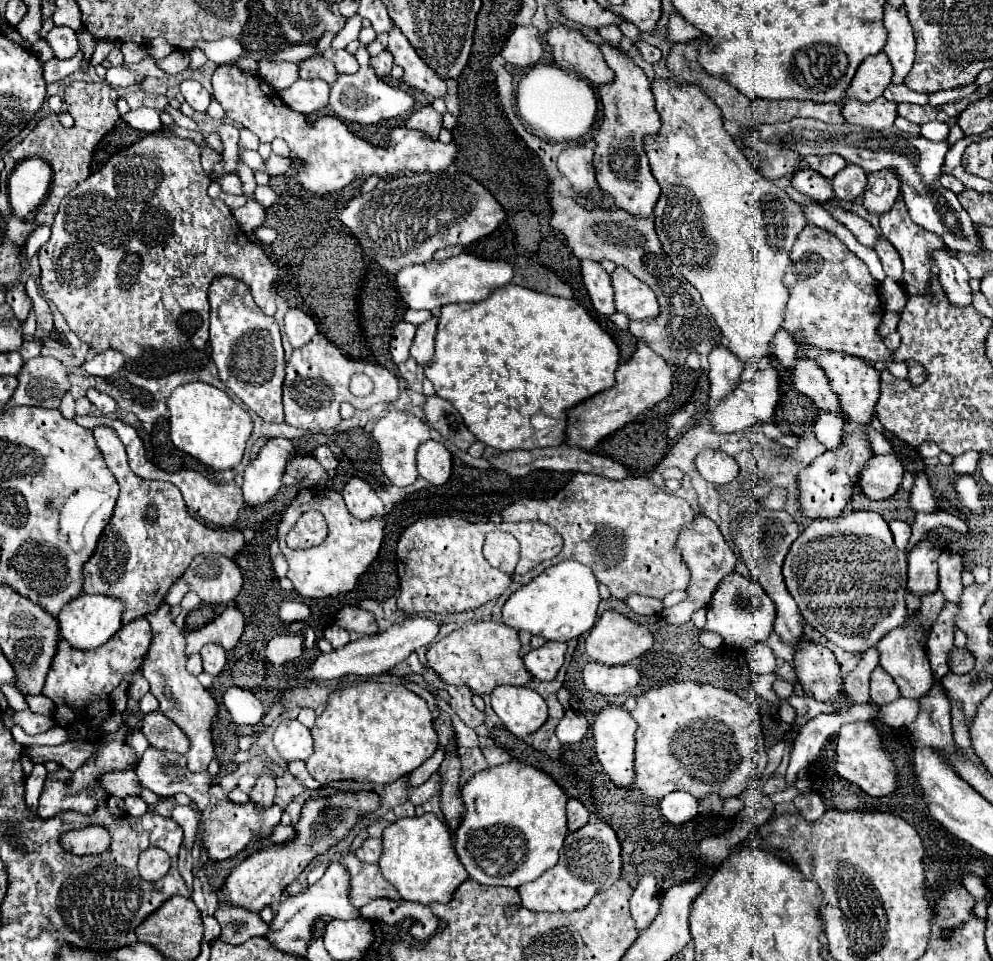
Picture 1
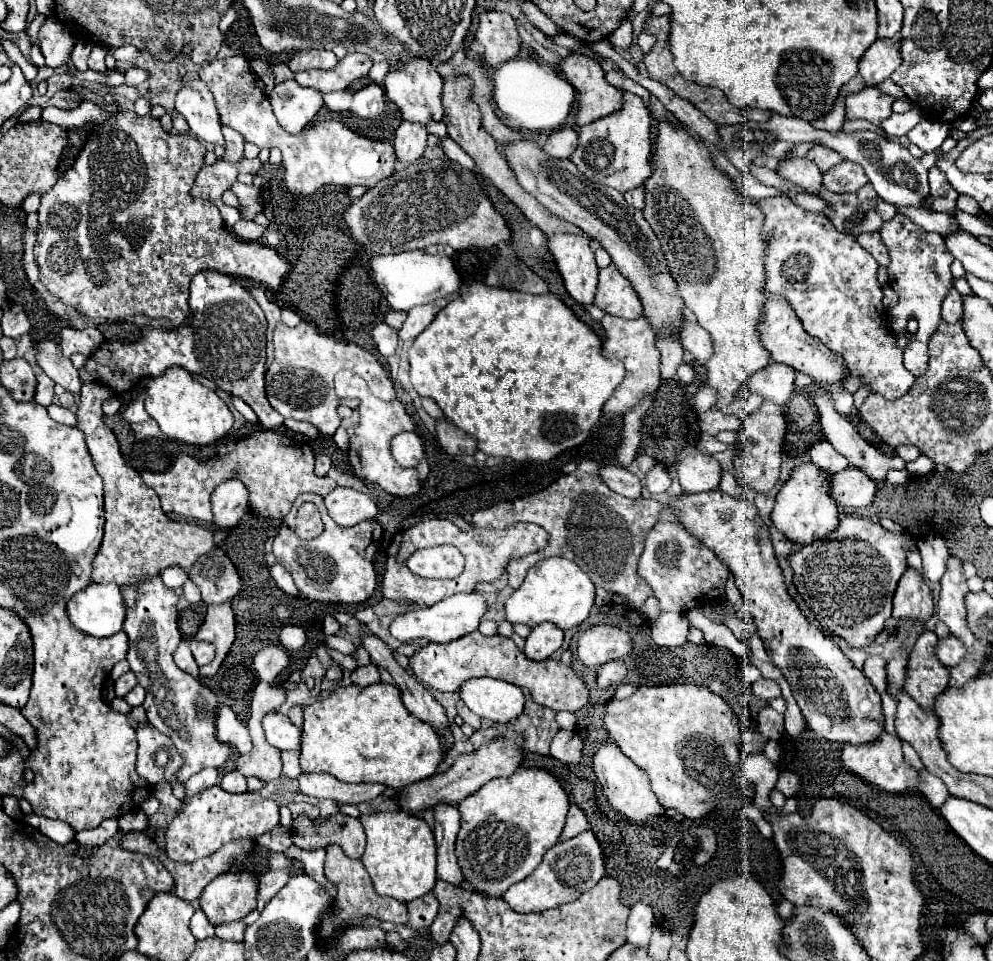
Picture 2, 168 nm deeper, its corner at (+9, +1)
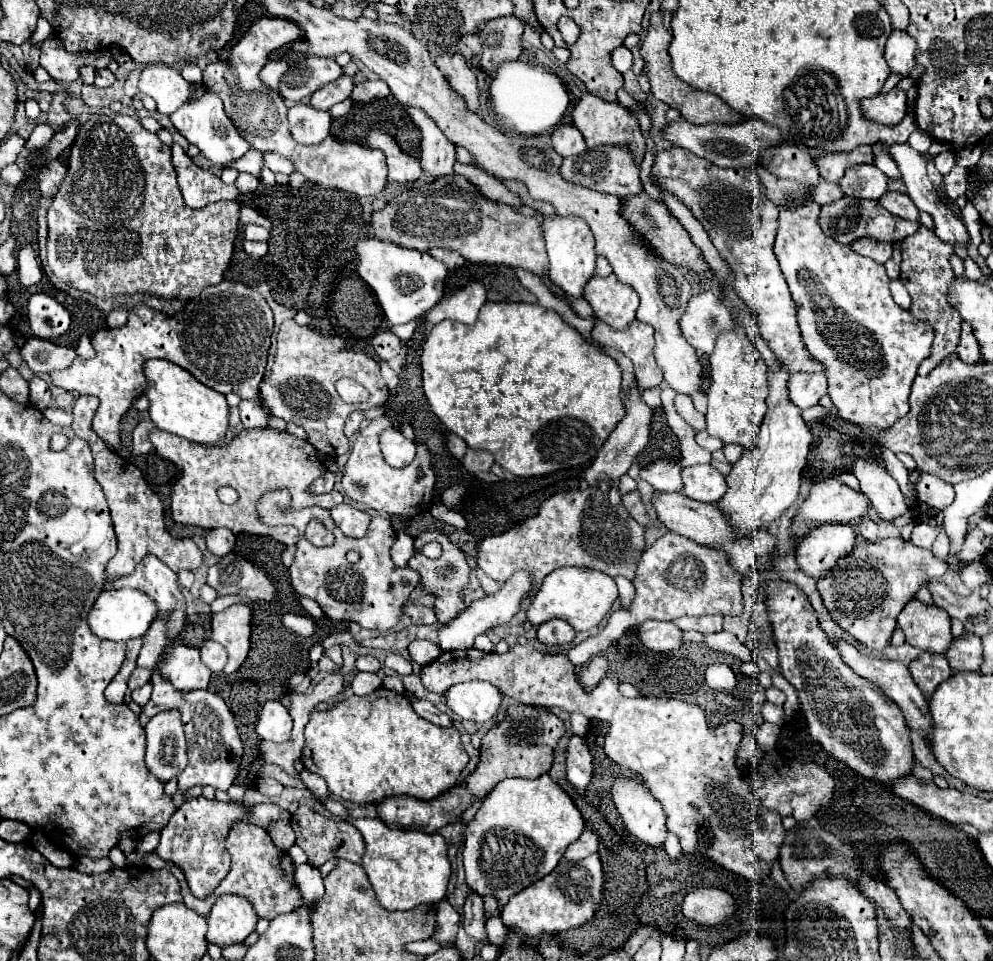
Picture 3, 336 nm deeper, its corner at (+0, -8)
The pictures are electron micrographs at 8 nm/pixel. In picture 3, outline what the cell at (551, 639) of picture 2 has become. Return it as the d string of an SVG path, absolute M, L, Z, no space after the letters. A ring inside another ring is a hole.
M552 618L548 622L544 622L542 626L538 626L538 640L546 646L562 646L562 644L570 644L574 640L574 628L560 618Z

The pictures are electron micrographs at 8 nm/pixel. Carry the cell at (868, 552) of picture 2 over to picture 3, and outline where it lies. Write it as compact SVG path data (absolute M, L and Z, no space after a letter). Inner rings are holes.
M886 538L880 544L870 544L860 540L858 550L854 550L850 558L842 558L842 566L838 566L830 578L818 582L818 590L832 618L846 632L870 650L884 650L896 628L898 614L916 596L926 578L942 578L948 572L946 562L912 542Z

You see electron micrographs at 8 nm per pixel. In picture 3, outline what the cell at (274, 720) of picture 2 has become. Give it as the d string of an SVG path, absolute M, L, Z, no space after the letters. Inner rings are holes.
M272 700L266 702L260 710L260 718L256 724L256 732L262 740L272 740L272 742L286 742L292 730L292 718L288 710Z

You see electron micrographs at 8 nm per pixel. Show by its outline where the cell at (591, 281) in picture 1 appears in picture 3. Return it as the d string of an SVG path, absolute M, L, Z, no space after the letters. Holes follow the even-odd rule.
M554 214L552 218L546 218L542 222L544 228L544 240L546 240L546 250L550 258L550 278L554 284L558 284L564 292L572 296L582 296L584 284L590 280L596 254L594 254L594 236L590 226L578 218L578 216L558 216Z

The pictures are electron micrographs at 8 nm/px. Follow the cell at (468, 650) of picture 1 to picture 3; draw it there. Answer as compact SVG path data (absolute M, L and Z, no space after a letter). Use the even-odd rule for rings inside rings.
M512 646L506 654L492 654L480 652L476 648L470 650L456 650L456 652L442 652L434 662L422 666L422 682L426 690L444 694L450 686L470 680L484 680L502 690L502 694L522 702L522 704L538 704L546 708L562 708L566 712L582 712L586 716L594 716L598 720L610 722L610 732L606 736L604 752L610 760L614 760L620 768L626 768L638 774L646 786L650 788L652 796L662 804L664 812L668 814L668 830L674 832L680 840L680 846L686 854L700 854L706 860L730 870L738 876L746 876L756 884L766 884L772 872L772 864L780 854L780 846L784 844L782 836L782 818L778 812L764 810L764 806L750 794L748 784L744 782L742 774L734 764L736 748L742 740L742 724L738 722L724 722L720 726L712 726L706 720L706 712L694 704L686 704L682 700L668 700L668 698L642 698L630 700L620 696L616 674L606 674L606 678L594 688L586 690L580 688L578 676L574 674L574 664L568 660L566 654L548 654L538 652L532 646ZM696 826L710 832L712 840L702 844L696 840Z

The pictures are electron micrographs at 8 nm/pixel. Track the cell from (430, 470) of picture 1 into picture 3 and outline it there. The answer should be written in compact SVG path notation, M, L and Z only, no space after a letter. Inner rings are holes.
M388 428L380 434L380 450L384 460L394 468L408 466L414 458L414 442L404 438L396 428Z

